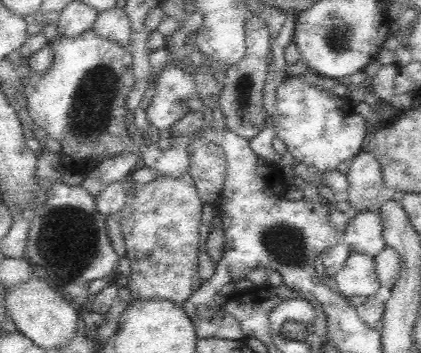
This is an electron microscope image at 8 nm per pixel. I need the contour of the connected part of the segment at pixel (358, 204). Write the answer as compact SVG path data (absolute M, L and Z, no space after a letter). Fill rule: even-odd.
M361 150L350 161L346 174L347 200L351 208L358 213L369 210L378 192L385 186L378 159L371 152Z

